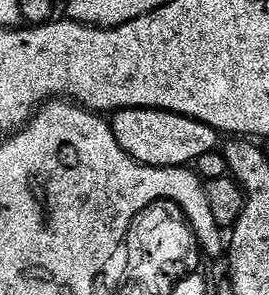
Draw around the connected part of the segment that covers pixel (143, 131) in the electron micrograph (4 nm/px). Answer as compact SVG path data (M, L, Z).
M116 109L110 118L111 130L121 143L121 151L125 151L137 163L148 165L149 167L177 167L186 166L193 163L201 155L216 152L215 145L221 140L221 134L218 129L209 127L192 117L177 115L173 111L161 111L160 109Z

